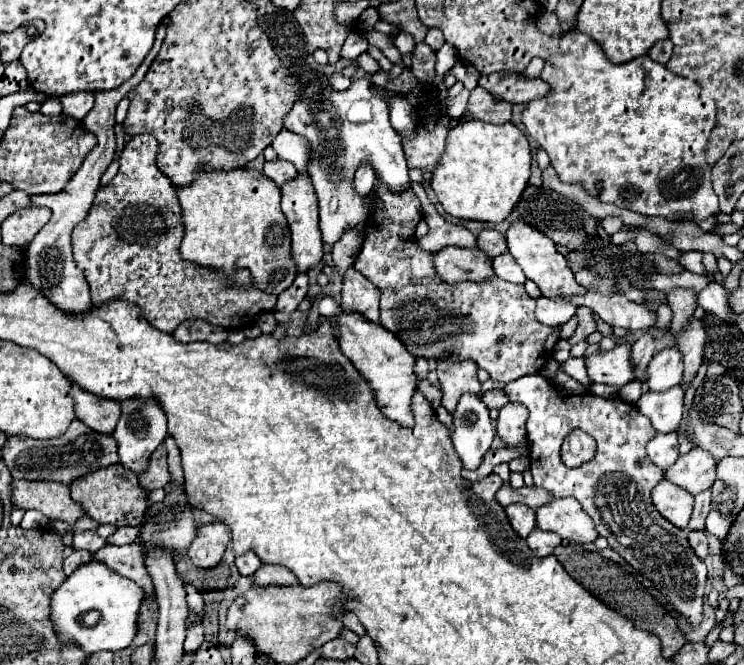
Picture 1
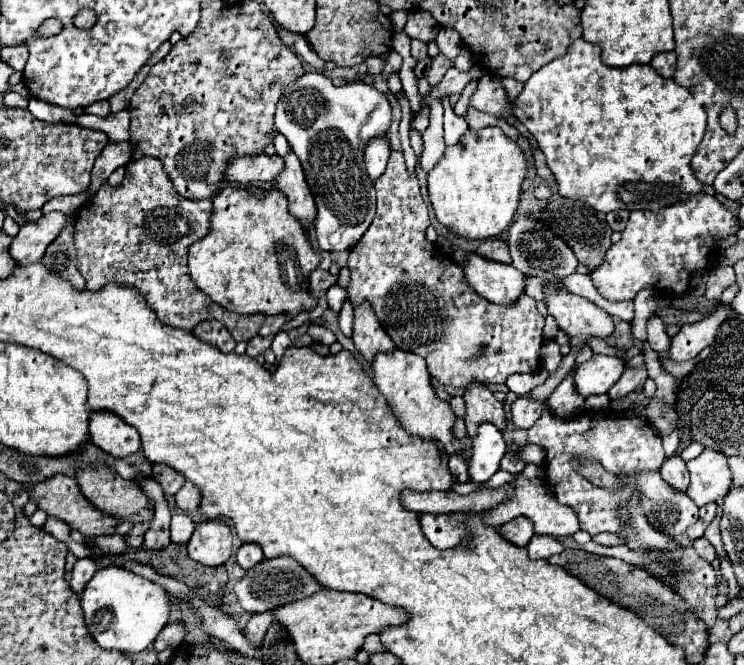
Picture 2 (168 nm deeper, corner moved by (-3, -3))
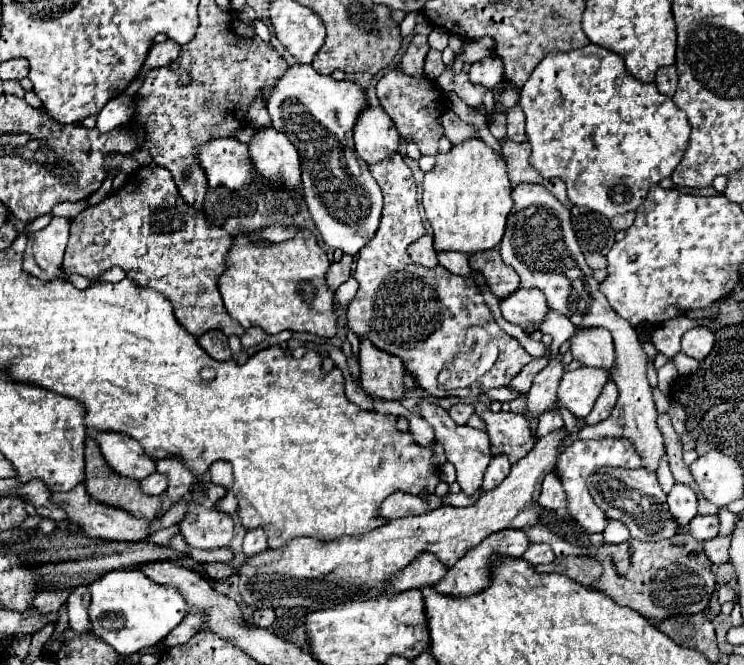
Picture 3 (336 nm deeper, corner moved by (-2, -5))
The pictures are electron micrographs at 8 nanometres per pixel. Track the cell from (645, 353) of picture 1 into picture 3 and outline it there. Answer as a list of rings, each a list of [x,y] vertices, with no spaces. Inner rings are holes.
[[[607,382],[605,388],[603,388],[603,392],[601,392],[601,396],[597,398],[591,414],[585,418],[585,424],[587,426],[595,426],[601,420],[605,420],[611,414],[613,406],[615,406],[615,400],[617,400],[617,388],[615,388],[613,382]]]

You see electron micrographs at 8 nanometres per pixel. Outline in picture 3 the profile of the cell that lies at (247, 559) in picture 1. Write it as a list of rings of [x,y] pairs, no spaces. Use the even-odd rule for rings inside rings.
[[[263,528],[259,530],[249,530],[243,542],[243,552],[245,556],[255,556],[259,552],[263,552],[267,548],[267,534],[263,532]]]

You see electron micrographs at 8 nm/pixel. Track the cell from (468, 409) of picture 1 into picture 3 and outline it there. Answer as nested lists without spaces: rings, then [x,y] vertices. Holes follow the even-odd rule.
[[[495,456],[485,472],[485,478],[483,478],[483,490],[489,492],[491,488],[497,488],[505,478],[507,478],[507,472],[509,472],[511,464],[507,462],[507,456]]]

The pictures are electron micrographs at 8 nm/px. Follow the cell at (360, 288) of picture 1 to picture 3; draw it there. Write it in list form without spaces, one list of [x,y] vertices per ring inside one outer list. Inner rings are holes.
[[[369,340],[361,342],[359,352],[361,386],[367,394],[379,400],[403,400],[407,388],[403,388],[403,364],[397,356],[381,352],[371,346]]]

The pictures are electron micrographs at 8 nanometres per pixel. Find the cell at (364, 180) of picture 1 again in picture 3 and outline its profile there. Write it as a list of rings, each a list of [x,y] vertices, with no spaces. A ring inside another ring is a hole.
[[[367,106],[355,122],[353,140],[357,154],[365,162],[373,164],[397,150],[399,132],[389,114],[381,106]]]

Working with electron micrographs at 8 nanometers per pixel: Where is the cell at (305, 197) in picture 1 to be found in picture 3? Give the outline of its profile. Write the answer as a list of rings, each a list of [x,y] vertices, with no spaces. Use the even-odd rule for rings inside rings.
[[[273,126],[257,128],[249,142],[249,152],[253,164],[265,180],[283,178],[287,188],[301,190],[299,154],[283,132],[277,132]]]

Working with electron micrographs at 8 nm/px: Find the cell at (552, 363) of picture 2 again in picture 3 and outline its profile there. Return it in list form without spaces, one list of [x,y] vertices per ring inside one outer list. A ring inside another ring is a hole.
[[[523,336],[521,340],[521,346],[533,356],[533,358],[539,358],[539,356],[543,356],[545,354],[545,346],[541,344],[541,342],[535,342],[535,340],[531,340],[529,336]]]

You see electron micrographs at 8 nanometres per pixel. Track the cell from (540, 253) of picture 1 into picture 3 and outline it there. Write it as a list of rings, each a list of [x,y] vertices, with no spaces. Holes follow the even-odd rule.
[[[589,328],[581,332],[577,330],[575,336],[571,336],[571,352],[581,366],[603,368],[609,374],[615,366],[613,338],[603,328]]]

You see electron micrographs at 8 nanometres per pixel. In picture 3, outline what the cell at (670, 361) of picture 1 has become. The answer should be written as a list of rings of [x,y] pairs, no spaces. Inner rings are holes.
[[[693,328],[683,334],[683,352],[695,360],[703,360],[715,344],[713,332],[707,328]]]

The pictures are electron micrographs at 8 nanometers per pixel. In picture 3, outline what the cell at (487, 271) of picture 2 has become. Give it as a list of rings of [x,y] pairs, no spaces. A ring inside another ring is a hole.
[[[519,288],[509,298],[501,300],[499,308],[507,322],[517,324],[523,330],[529,330],[529,328],[539,330],[549,310],[543,292],[537,288],[531,288],[531,290]]]

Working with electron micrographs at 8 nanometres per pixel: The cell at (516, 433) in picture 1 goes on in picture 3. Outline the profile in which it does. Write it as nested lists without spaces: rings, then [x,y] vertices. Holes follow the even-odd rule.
[[[557,356],[557,358],[549,358],[549,364],[535,376],[533,386],[527,394],[529,410],[535,416],[551,410],[551,404],[555,402],[555,392],[557,392],[557,386],[559,386],[563,372],[565,370],[561,364],[561,356]]]

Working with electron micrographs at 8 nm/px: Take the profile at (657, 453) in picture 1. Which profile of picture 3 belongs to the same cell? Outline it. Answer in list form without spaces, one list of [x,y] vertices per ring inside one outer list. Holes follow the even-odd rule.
[[[675,484],[667,496],[669,512],[675,516],[679,528],[685,528],[697,516],[697,496],[685,484]]]

